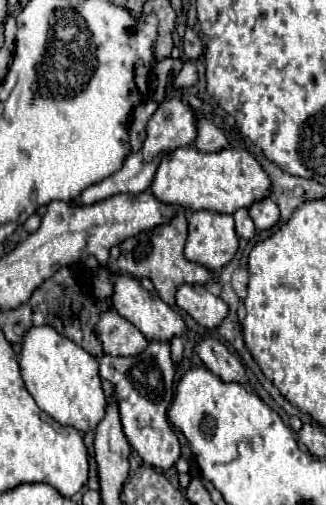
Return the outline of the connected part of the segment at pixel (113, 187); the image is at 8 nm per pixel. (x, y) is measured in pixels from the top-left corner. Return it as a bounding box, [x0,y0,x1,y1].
[72,96,196,206]

